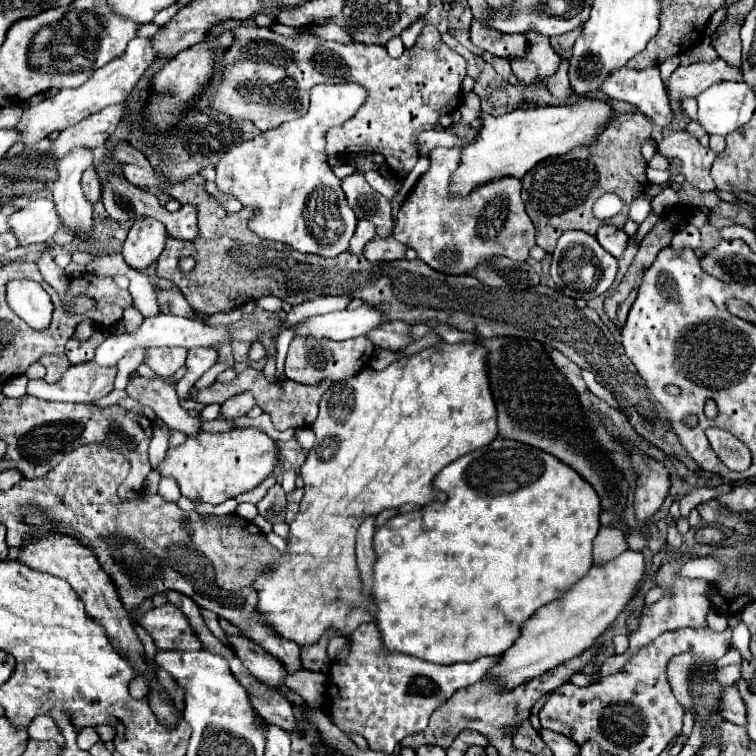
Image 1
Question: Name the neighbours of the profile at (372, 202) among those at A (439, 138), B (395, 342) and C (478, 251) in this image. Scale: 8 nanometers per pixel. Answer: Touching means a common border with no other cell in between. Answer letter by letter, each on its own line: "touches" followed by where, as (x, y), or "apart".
A: apart
B: apart
C: touches (393, 226)

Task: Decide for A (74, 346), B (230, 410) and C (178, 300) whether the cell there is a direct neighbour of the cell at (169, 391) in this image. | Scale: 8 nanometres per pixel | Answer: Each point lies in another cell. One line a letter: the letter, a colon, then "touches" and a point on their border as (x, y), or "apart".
A: apart
B: apart
C: apart

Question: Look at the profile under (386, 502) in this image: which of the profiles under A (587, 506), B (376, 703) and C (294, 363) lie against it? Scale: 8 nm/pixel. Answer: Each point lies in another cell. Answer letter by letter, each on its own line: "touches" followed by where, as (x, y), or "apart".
A: touches (459, 458)
B: touches (361, 624)
C: touches (350, 376)

